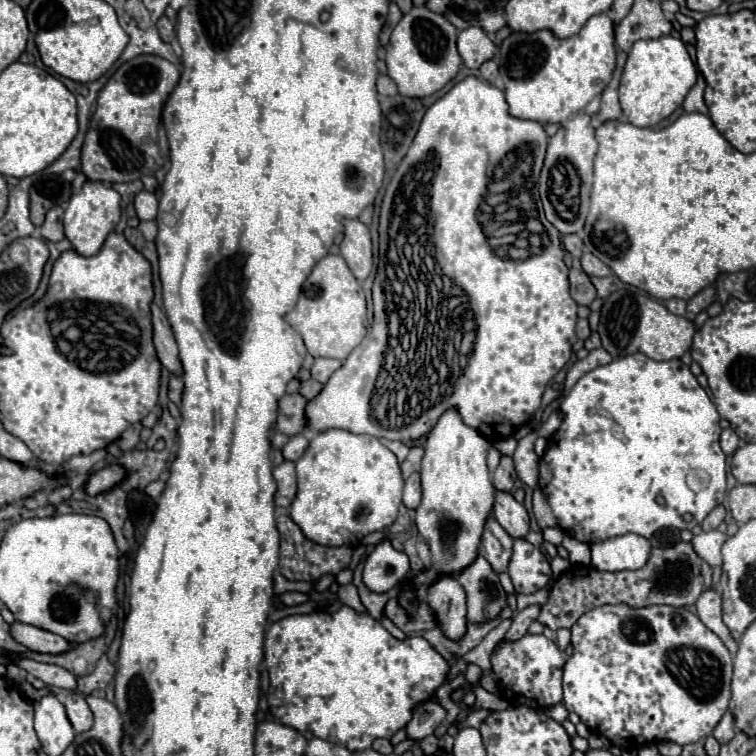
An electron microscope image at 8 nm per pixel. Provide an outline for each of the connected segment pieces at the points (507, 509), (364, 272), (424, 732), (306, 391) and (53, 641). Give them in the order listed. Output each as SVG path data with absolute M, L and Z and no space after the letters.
M497 492L495 506L493 506L493 516L511 538L517 540L517 538L527 536L527 532L529 532L529 514L523 508L523 504L515 502L515 498L511 494Z
M343 220L343 240L339 244L341 256L345 258L353 276L363 282L373 266L373 250L369 228L359 220Z
M427 700L419 704L413 710L413 718L407 724L407 736L413 740L421 740L433 734L435 728L445 720L445 716L447 716L447 710L435 700Z
M311 378L311 380L301 382L301 386L299 386L299 394L301 394L301 396L305 396L307 400L315 398L315 394L319 394L319 390L321 390L321 384L319 384L319 382L315 382L313 378Z
M13 622L9 626L11 636L23 644L25 648L33 650L33 652L45 652L45 654L61 654L65 650L69 650L69 642L53 632L23 624L23 622Z

